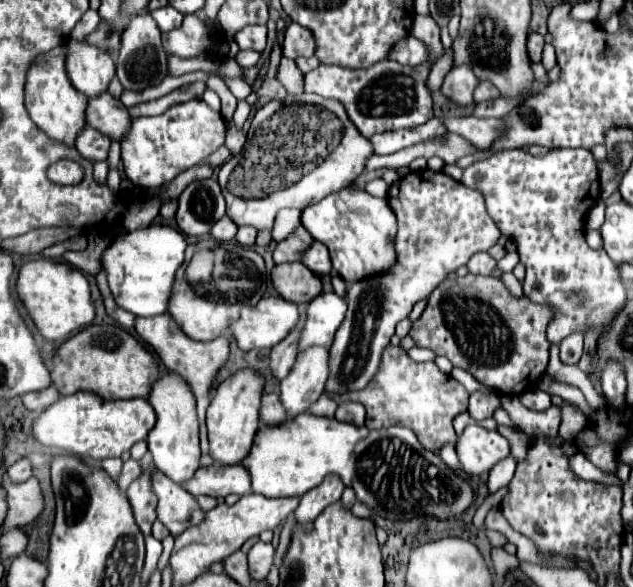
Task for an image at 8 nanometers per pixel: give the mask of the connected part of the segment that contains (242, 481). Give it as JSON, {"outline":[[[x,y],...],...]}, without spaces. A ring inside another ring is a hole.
{"outline":[[[211,464],[207,468],[199,468],[189,480],[183,484],[187,492],[193,496],[207,494],[213,498],[225,498],[229,494],[249,494],[251,492],[251,476],[243,464],[235,464],[233,468],[225,468],[219,464]]]}

